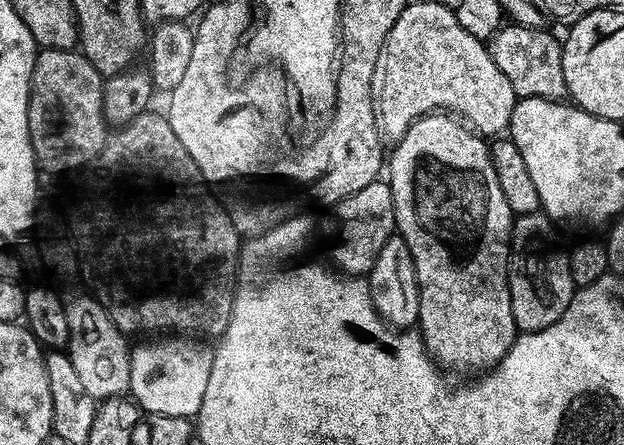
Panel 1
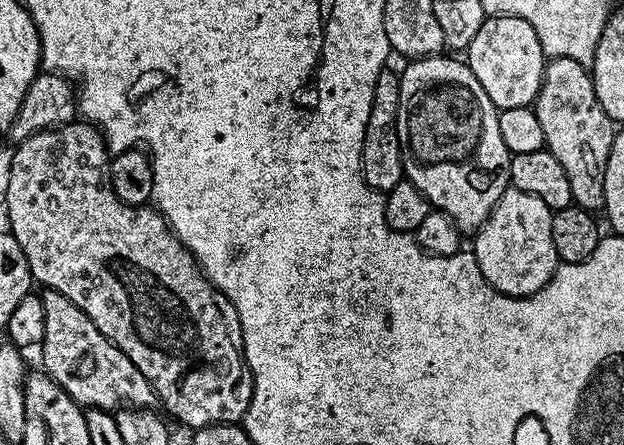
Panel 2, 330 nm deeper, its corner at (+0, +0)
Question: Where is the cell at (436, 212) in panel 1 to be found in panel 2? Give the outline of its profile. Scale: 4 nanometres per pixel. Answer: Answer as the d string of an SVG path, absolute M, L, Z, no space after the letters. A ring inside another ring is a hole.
M437 54L434 56L421 56L407 61L404 72L400 77L400 105L398 106L398 142L402 146L402 166L404 167L404 179L409 180L422 194L431 202L433 209L445 212L464 234L475 234L486 222L486 218L494 210L494 206L502 198L502 194L510 186L510 162L513 153L509 152L506 142L502 142L502 133L498 131L499 111L490 102L486 90L482 90L482 82L474 78L474 74L468 68L463 59L451 60L448 54Z

